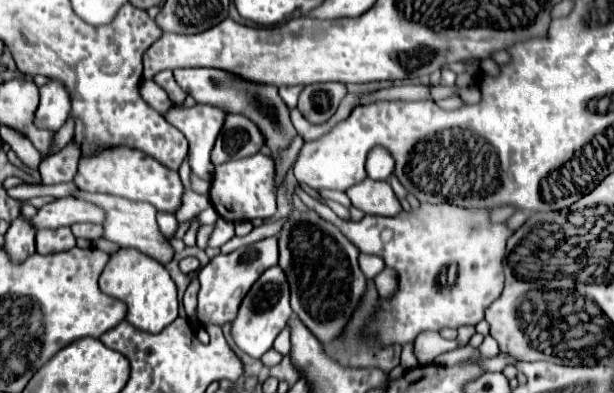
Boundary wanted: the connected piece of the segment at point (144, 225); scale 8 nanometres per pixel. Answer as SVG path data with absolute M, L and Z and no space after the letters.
M78 191L76 197L90 201L90 203L94 203L106 211L108 217L104 221L104 237L108 241L114 241L120 247L134 247L134 249L154 257L162 265L172 261L174 249L168 243L168 239L160 233L160 229L156 227L156 209L150 203L136 203L136 201L128 201L128 199L120 199L120 197L112 197L112 195L82 193L82 191Z

